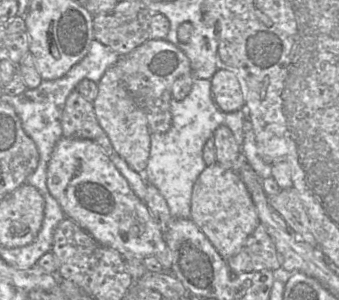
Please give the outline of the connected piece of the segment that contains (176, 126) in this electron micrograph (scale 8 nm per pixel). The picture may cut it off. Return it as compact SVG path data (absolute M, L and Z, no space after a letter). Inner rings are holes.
M194 78L189 94L181 101L171 100L172 125L165 133L151 133L151 147L144 178L164 197L173 218L190 218L191 196L195 181L207 167L203 148L221 125L232 132L241 147L244 140L243 124L247 119L245 108L226 113L215 104L210 80Z

